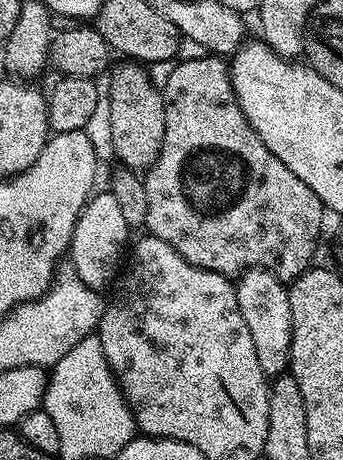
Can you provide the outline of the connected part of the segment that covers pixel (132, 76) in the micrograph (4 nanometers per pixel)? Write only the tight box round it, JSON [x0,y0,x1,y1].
[109,63,165,170]

